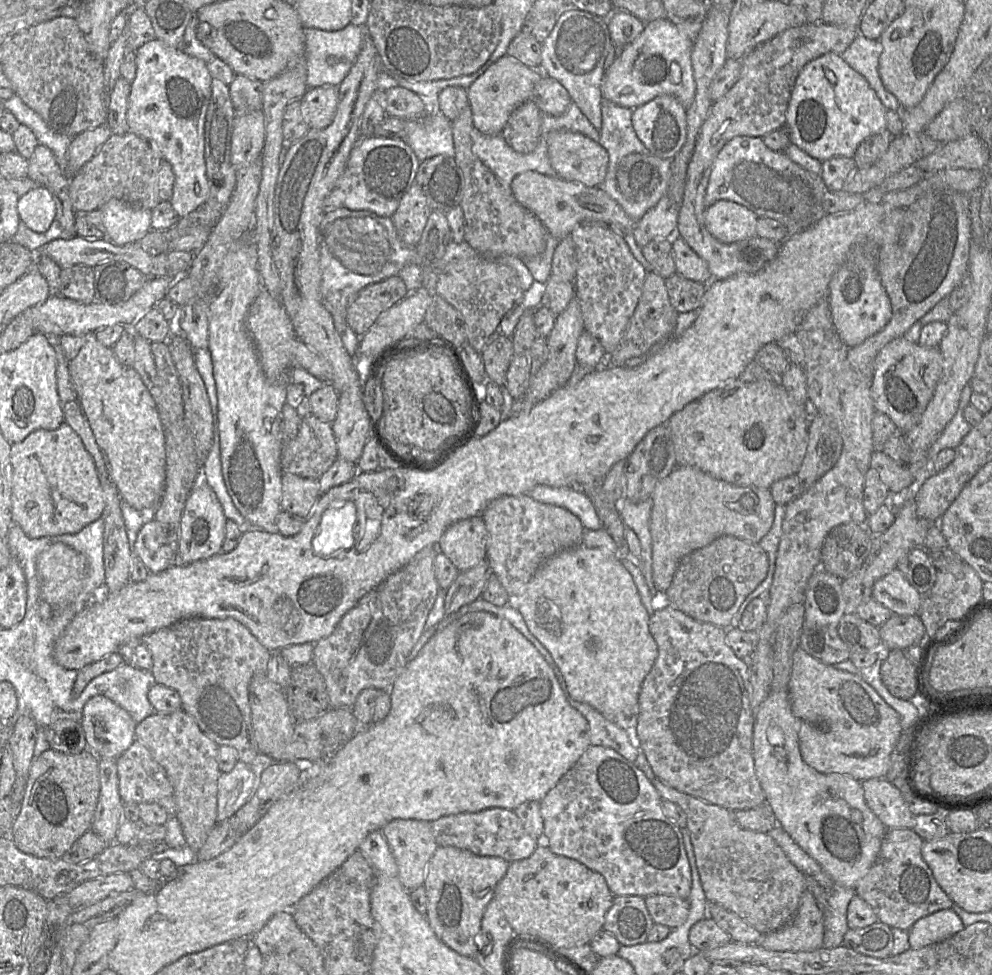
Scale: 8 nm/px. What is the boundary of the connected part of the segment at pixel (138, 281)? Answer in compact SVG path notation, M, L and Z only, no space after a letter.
M109 261L94 268L94 302L119 305L133 296L148 280L136 268L118 261Z

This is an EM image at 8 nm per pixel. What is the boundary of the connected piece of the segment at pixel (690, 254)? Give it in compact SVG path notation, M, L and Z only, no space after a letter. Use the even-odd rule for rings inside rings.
M673 236L670 241L674 252L676 273L696 282L710 283L713 278L707 262L682 237Z

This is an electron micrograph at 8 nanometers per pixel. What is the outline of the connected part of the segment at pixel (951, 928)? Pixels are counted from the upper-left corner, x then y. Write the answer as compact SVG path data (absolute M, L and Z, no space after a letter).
M952 908L937 911L916 921L908 931L910 948L916 950L943 941L964 928Z

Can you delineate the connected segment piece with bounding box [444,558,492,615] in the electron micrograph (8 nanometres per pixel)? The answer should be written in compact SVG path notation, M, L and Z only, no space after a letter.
M487 558L475 567L459 572L457 578L445 592L446 615L455 613L462 606L480 598L491 576L492 570Z

